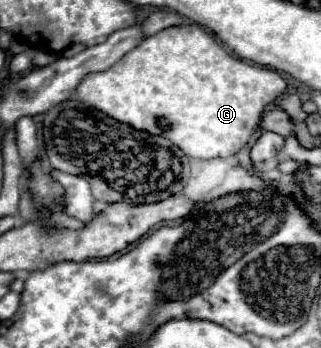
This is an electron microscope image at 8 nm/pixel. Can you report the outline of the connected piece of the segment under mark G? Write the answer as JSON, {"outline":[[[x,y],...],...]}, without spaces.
{"outline":[[[181,25],[163,29],[147,37],[139,47],[129,51],[113,67],[101,73],[89,73],[77,85],[75,95],[79,101],[123,121],[139,131],[151,135],[163,135],[173,145],[179,145],[187,157],[193,159],[215,159],[231,157],[243,149],[259,125],[265,107],[275,103],[285,93],[283,77],[267,67],[257,67],[233,57],[225,47],[199,25]]]}

